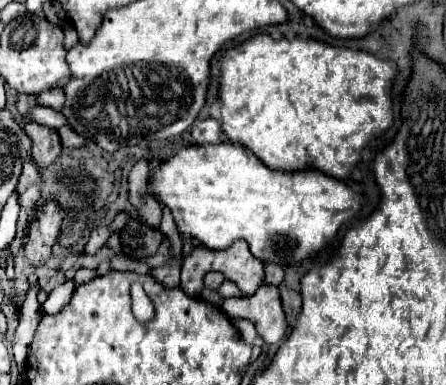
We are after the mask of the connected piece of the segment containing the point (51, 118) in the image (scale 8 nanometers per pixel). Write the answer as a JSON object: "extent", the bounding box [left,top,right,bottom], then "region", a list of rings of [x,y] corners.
{"extent":[24,107,68,129],"region":[[[34,107],[28,115],[24,115],[24,123],[28,123],[28,121],[38,121],[38,123],[44,123],[54,129],[60,129],[68,123],[68,119],[52,107]]]}

